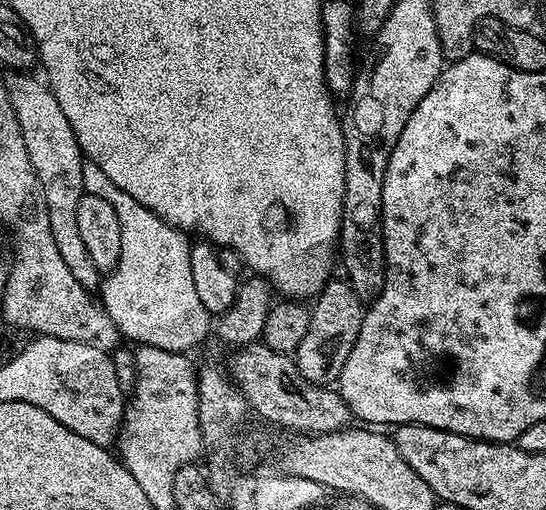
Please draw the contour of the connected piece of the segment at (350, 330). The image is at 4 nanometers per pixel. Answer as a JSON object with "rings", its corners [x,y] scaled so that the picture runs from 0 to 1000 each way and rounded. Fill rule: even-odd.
{"rings":[[[603,549],[593,569],[577,584],[568,606],[568,641],[546,673],[538,706],[546,727],[568,751],[606,757],[621,749],[626,720],[634,720],[634,704],[641,704],[641,688],[656,665],[656,649],[663,649],[663,625],[670,612],[668,592],[637,561],[636,549]]]}

